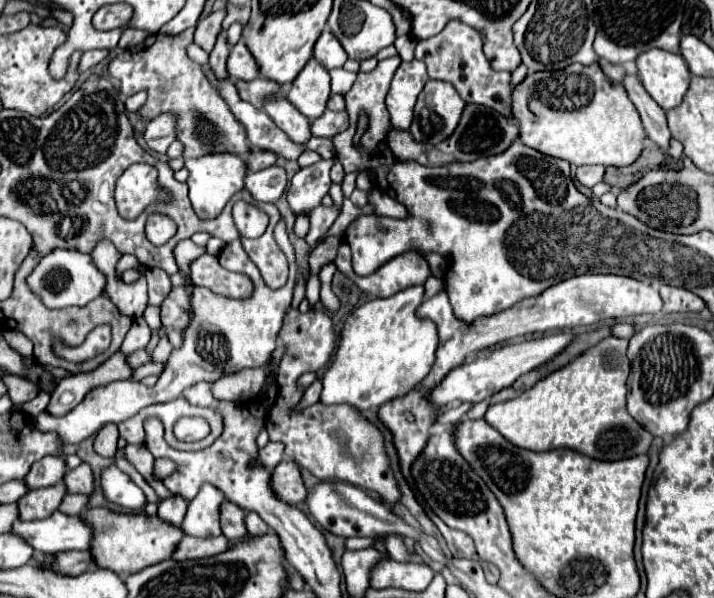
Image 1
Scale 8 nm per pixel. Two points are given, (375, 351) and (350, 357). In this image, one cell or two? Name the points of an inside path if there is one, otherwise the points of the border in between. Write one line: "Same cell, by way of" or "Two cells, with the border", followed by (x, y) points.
Same cell, by way of (362, 347)

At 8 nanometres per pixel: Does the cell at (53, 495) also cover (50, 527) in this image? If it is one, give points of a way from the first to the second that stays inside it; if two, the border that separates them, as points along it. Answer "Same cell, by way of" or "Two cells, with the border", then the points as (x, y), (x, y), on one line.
Two cells, with the border (18, 519), (21, 519), (22, 521), (42, 520), (48, 518), (51, 514), (53, 514), (53, 512), (56, 512), (58, 509)

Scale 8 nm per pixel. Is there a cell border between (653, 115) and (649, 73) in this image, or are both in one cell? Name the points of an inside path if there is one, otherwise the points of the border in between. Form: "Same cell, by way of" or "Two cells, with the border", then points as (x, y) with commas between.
Two cells, with the border (634, 63), (641, 84), (651, 95), (651, 98), (666, 111)

